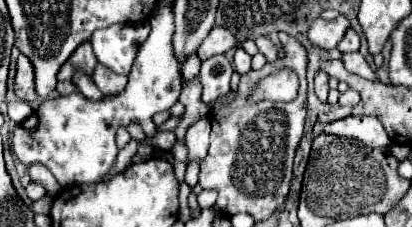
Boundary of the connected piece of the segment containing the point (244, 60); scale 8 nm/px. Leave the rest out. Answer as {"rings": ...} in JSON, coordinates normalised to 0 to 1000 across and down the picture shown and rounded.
{"rings":[[[575,207],[575,225],[570,225],[570,269],[566,269],[566,295],[570,295],[570,313],[575,322],[600,322],[604,304],[609,304],[609,251],[585,216],[585,207]]]}

